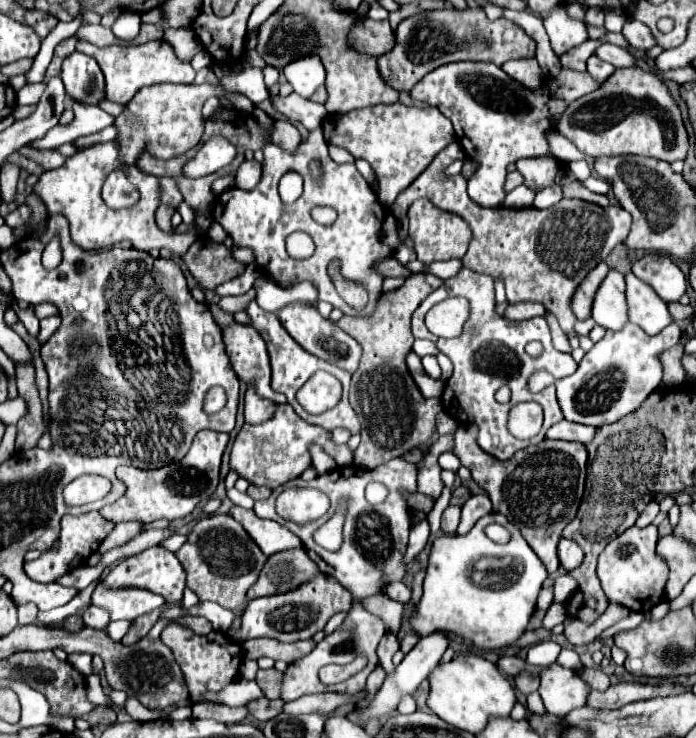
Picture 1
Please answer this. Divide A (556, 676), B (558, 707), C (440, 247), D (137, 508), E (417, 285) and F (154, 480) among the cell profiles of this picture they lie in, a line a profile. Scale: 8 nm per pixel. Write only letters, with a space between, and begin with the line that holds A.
A B
C
D F
E

